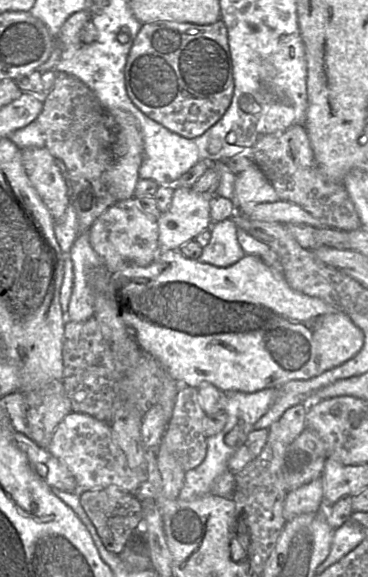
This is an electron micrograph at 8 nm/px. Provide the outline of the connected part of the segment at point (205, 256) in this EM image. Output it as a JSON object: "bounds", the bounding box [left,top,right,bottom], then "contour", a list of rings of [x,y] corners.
{"bounds":[197,218,246,267],"contour":[[[232,218],[220,222],[213,222],[208,227],[211,238],[207,246],[202,248],[202,253],[197,259],[215,267],[229,267],[246,254],[240,247],[237,239],[237,226]]]}

